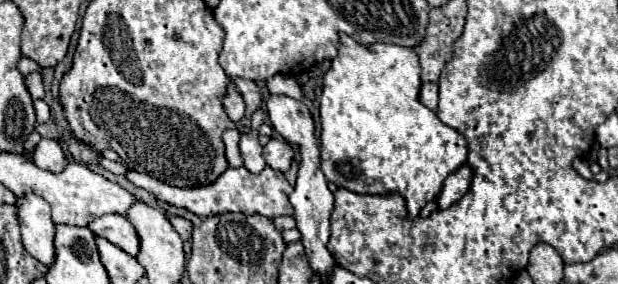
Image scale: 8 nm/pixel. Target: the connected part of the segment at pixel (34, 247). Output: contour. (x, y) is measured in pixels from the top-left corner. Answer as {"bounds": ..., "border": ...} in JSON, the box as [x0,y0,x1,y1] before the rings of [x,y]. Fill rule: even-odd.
{"bounds":[17,194,55,264],"border":[[[35,194],[17,196],[19,224],[25,250],[41,264],[55,262],[55,224],[51,220],[51,206]]]}

